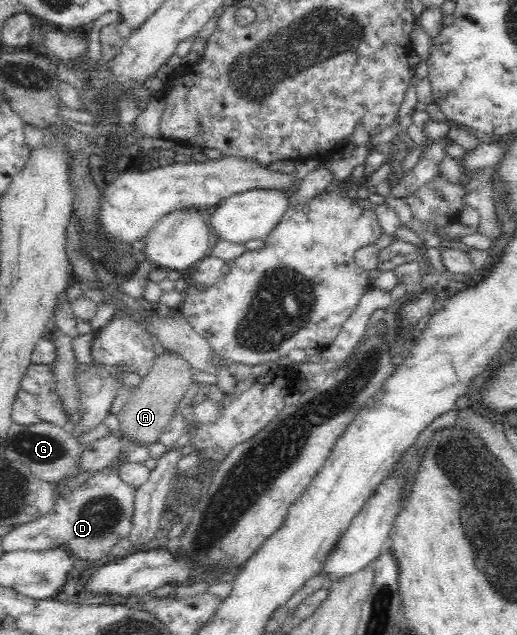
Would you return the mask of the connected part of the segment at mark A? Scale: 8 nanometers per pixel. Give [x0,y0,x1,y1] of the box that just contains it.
[118,349,194,446]

